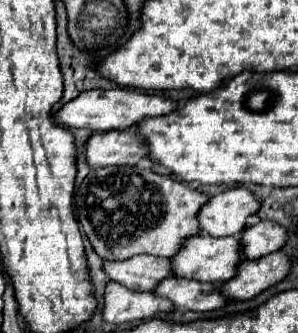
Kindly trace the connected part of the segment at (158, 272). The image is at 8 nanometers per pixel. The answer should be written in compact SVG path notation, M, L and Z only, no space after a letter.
M132 256L128 260L104 260L104 272L136 292L152 292L156 282L170 276L170 260L160 256Z

